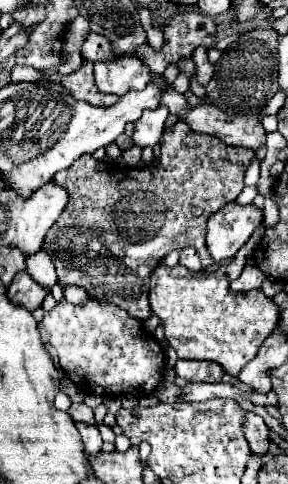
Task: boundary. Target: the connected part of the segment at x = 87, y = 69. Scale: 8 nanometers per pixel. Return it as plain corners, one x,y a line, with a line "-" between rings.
83,60
81,68
77,72
61,78
59,82
61,82
63,88
67,88
71,92
71,96
75,100
85,100
85,102
91,102
93,106
103,106
103,108
113,106
119,98
117,96
107,96
107,94
99,92
97,86
93,84
91,74
93,74
93,62

